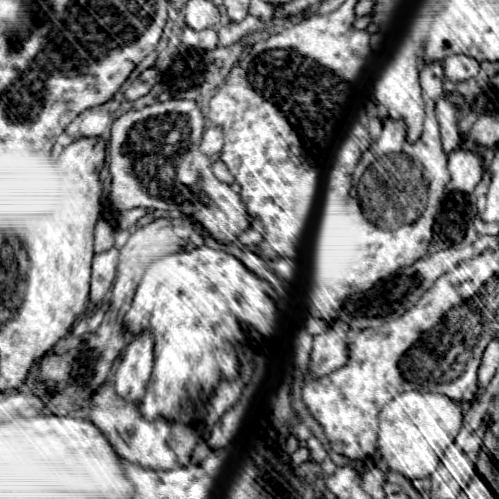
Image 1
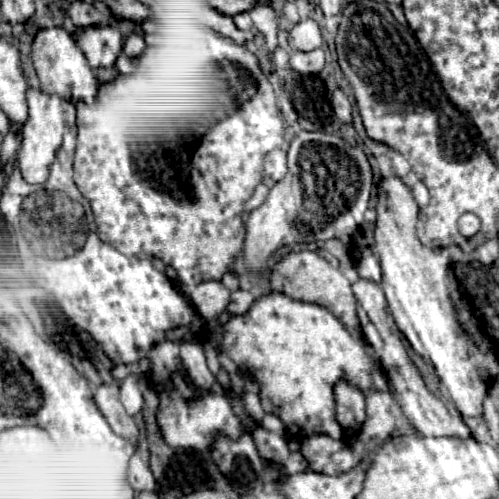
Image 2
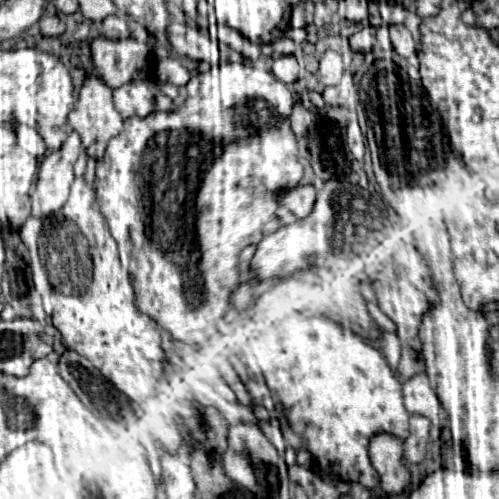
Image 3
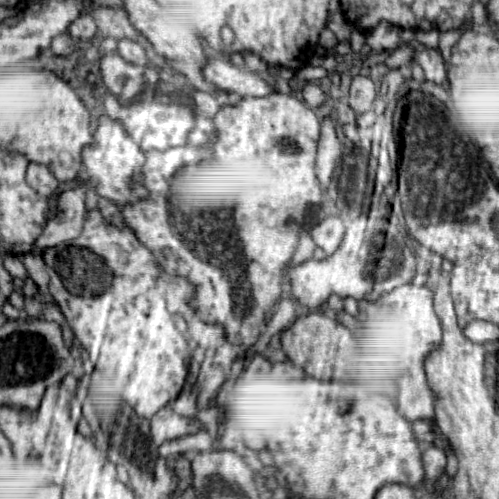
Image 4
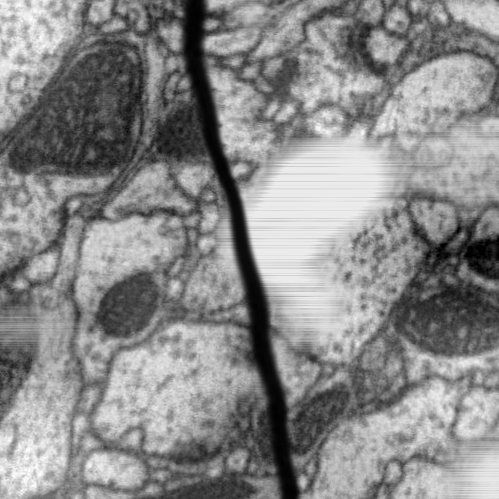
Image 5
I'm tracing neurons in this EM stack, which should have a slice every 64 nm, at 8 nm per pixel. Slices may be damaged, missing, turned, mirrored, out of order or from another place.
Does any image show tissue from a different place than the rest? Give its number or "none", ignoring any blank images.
none

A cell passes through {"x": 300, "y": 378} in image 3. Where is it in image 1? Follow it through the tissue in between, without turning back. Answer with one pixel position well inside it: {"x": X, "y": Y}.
{"x": 190, "y": 291}

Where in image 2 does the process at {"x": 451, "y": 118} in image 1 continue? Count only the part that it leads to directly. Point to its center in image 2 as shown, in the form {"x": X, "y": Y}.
{"x": 11, "y": 146}

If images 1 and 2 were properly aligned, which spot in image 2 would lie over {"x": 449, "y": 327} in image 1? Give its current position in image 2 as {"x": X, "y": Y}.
{"x": 0, "y": 349}

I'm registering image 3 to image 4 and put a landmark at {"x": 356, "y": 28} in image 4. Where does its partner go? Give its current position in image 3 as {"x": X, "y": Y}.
{"x": 330, "y": 2}

